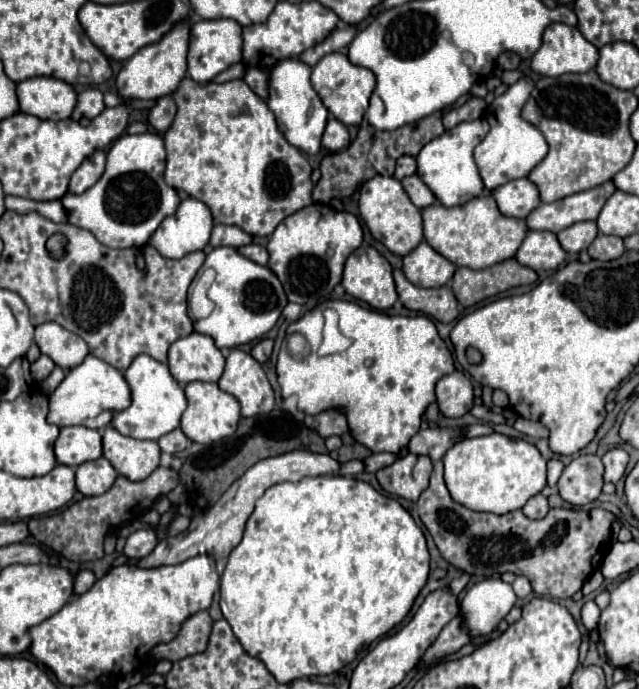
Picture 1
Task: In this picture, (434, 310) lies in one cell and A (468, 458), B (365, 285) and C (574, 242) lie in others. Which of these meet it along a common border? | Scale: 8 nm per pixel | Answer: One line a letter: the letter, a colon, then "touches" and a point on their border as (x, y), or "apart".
A: apart
B: touches (395, 285)
C: apart

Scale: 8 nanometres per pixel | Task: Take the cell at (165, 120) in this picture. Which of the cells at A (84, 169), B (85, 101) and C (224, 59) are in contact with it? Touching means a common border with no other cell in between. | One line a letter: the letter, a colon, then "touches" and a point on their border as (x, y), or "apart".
A: apart
B: apart
C: apart

